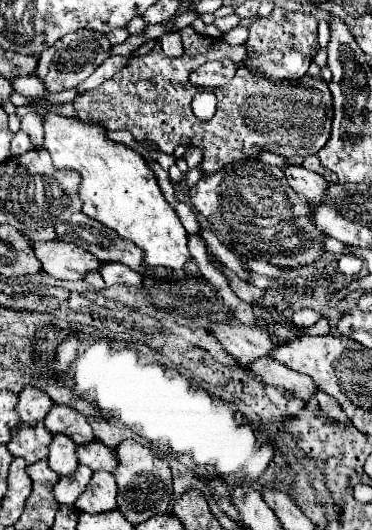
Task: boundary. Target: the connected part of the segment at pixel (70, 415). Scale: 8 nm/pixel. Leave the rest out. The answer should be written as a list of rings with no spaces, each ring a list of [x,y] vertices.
[[[53,405],[53,409],[45,417],[45,427],[53,435],[55,433],[69,435],[77,445],[85,445],[95,439],[85,415],[71,409],[71,407],[65,407],[65,405]]]

